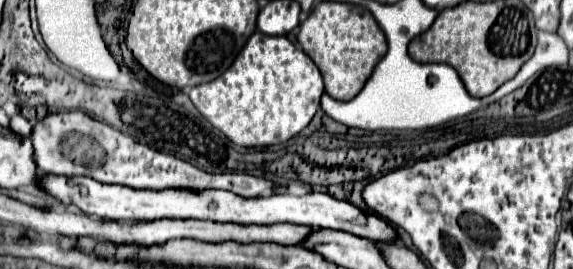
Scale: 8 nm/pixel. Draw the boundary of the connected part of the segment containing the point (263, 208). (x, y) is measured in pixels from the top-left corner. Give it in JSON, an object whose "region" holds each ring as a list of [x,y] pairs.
{"region":[[[43,176],[43,190],[57,196],[65,206],[77,206],[81,212],[117,220],[117,222],[149,222],[159,218],[181,218],[181,220],[213,220],[213,222],[235,222],[235,224],[301,224],[313,228],[343,230],[367,240],[389,242],[397,240],[395,228],[375,214],[363,212],[345,200],[337,200],[329,194],[271,194],[265,198],[243,198],[225,190],[189,190],[189,188],[169,188],[169,190],[135,190],[129,186],[107,186],[95,182],[87,176]]]}

